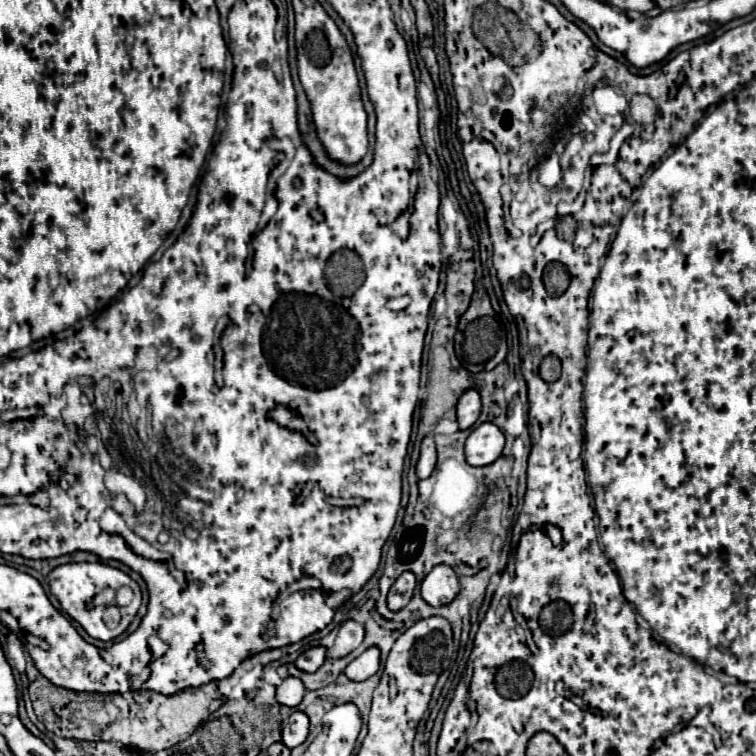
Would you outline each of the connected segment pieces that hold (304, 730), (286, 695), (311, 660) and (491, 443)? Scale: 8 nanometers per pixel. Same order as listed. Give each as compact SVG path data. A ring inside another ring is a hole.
M296 710L290 718L288 724L282 728L282 742L288 748L296 748L300 746L308 736L308 716L300 710Z
M292 676L286 678L286 680L276 688L276 700L278 700L282 706L292 706L292 708L296 708L296 706L302 702L304 694L306 694L306 688L304 688L302 680L292 678Z
M316 646L316 648L310 648L298 656L296 668L304 670L304 672L316 672L324 664L324 660L326 660L326 648Z
M492 422L476 426L466 440L466 462L470 466L492 464L504 448L504 434Z

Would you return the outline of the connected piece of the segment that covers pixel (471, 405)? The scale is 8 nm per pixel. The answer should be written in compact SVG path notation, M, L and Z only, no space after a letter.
M476 388L466 390L458 400L458 426L460 426L460 430L470 428L478 420L480 410L482 410L482 402L480 402L478 390Z

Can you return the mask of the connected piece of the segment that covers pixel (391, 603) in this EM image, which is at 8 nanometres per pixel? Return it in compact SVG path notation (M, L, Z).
M412 572L400 574L400 578L392 584L392 588L388 592L388 608L392 612L402 610L410 602L414 588L416 588L416 576Z

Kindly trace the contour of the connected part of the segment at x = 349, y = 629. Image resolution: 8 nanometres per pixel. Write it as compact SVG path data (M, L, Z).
M346 620L336 636L334 646L328 650L330 658L344 658L346 654L350 654L352 650L356 650L360 646L364 638L364 626L360 622L354 620Z

